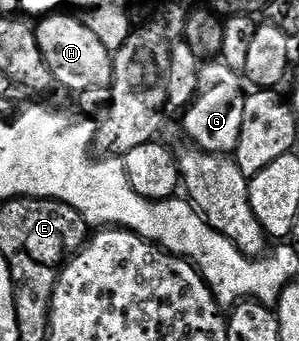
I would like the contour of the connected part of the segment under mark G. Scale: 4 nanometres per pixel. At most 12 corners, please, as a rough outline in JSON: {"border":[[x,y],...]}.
{"border":[[222,61],[199,68],[183,131],[211,155],[234,152],[244,80]]}

